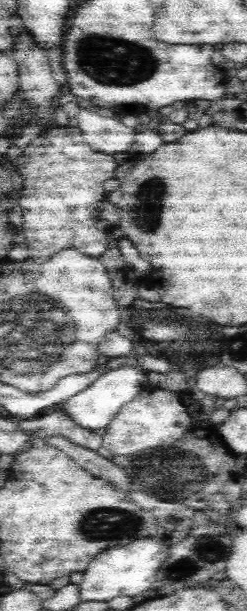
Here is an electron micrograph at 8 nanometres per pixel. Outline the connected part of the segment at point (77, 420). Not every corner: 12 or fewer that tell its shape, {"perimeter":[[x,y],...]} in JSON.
{"perimeter":[[123,367],[99,377],[62,408],[96,432],[149,388],[148,371]]}

